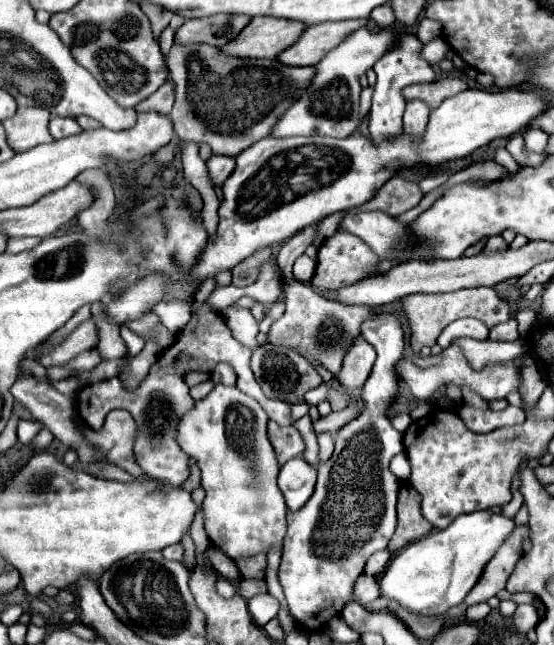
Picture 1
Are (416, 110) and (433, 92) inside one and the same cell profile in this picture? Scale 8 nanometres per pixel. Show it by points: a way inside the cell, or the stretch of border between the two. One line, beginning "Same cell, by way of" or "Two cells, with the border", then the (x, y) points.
Two cells, with the border (406, 101), (419, 99), (425, 102), (425, 104), (427, 104), (427, 106), (429, 106), (430, 109), (432, 109)

